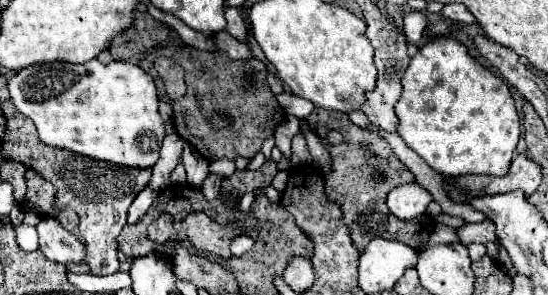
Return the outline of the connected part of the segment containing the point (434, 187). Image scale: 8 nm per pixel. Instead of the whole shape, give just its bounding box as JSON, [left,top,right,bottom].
[379,131,485,223]

